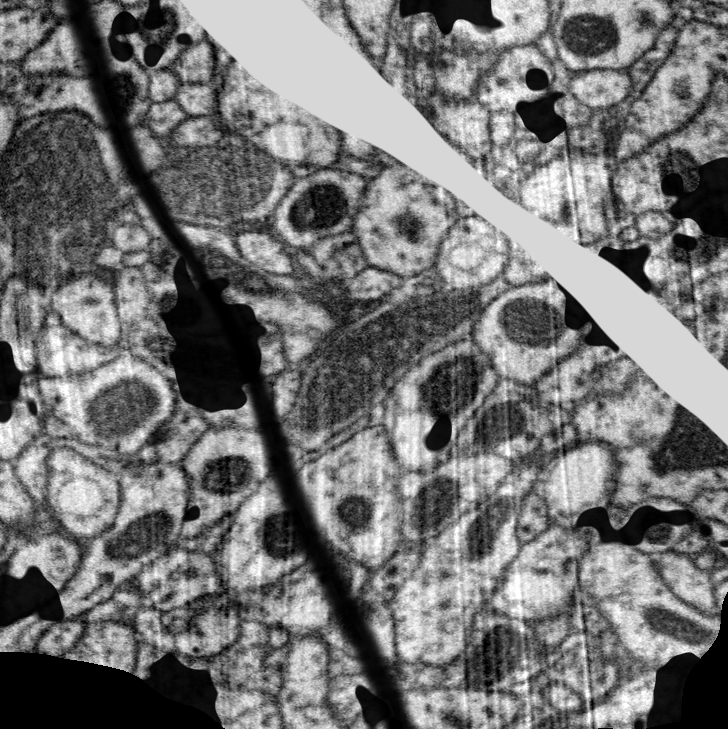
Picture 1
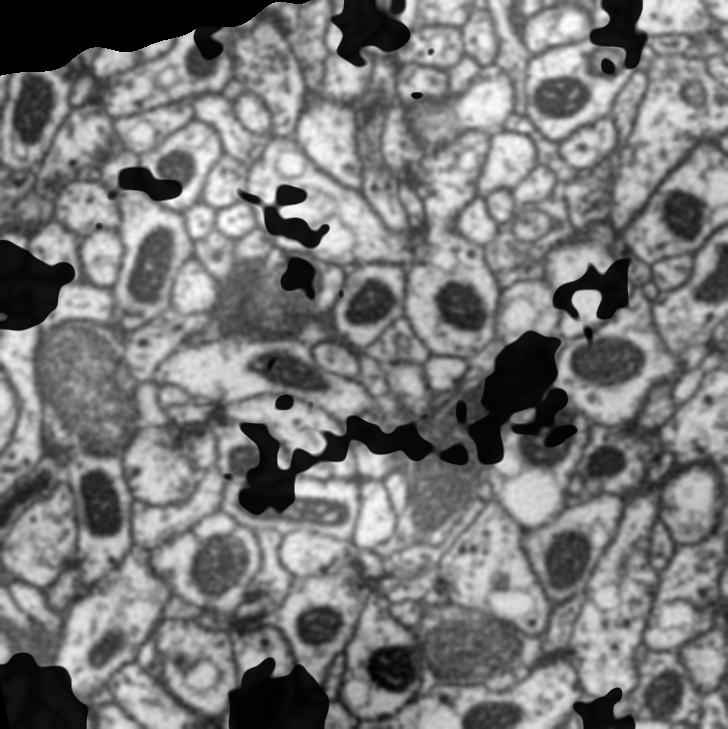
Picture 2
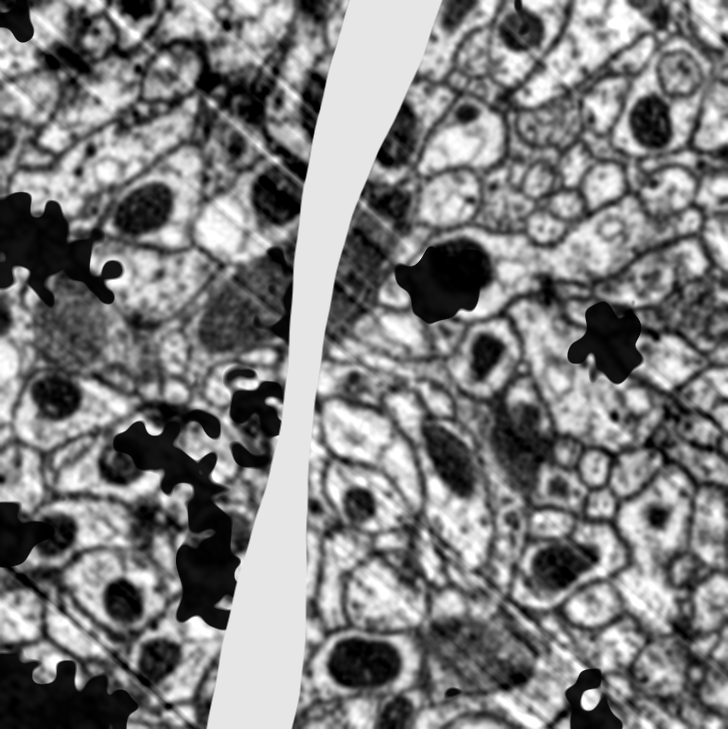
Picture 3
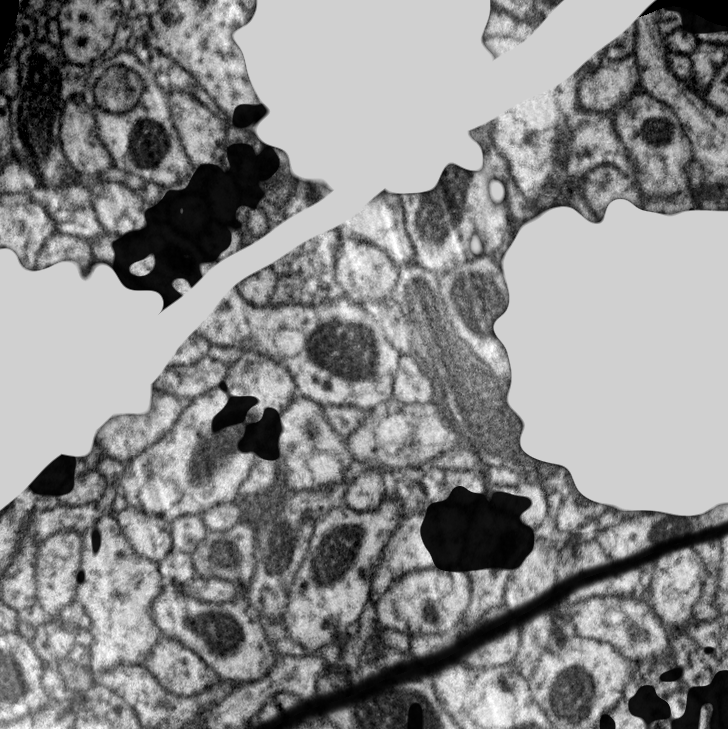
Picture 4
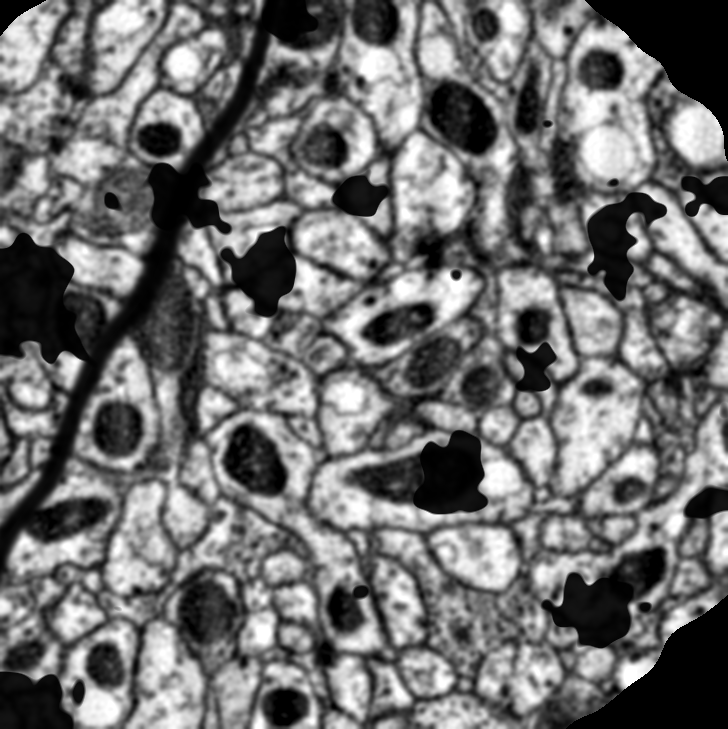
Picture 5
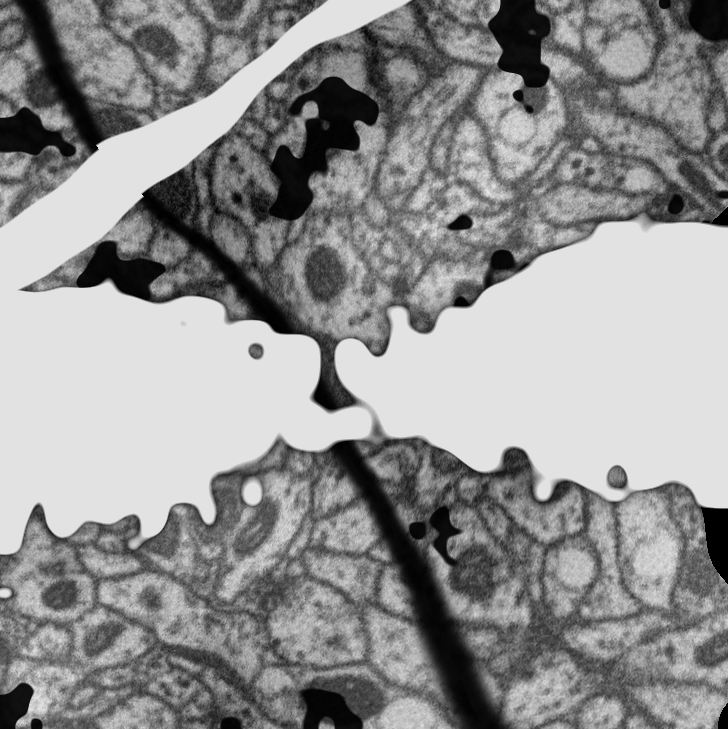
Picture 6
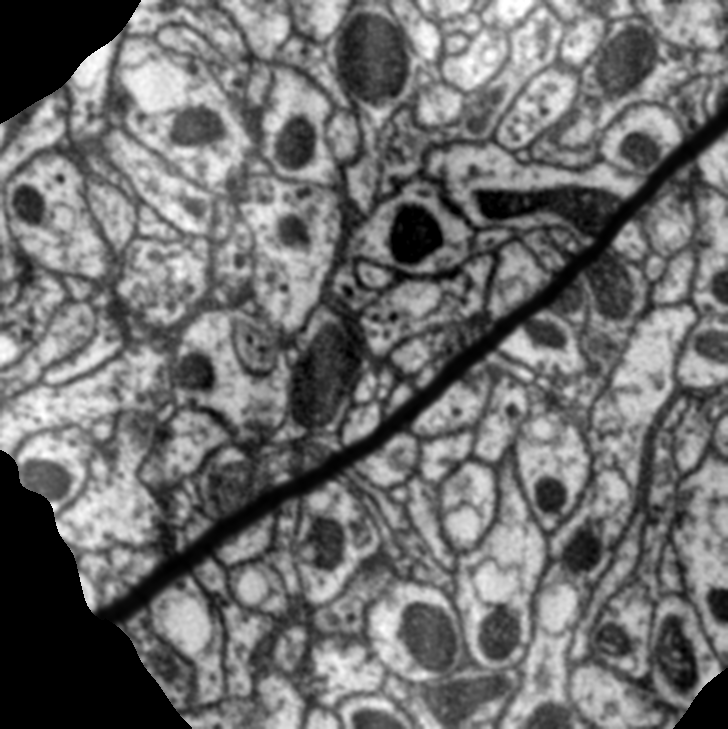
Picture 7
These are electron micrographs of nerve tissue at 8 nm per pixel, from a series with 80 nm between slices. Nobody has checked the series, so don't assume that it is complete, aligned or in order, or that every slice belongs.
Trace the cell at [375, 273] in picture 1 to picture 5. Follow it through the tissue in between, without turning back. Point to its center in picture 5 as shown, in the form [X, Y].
[212, 404]

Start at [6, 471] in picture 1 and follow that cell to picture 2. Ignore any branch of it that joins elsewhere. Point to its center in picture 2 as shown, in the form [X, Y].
[145, 700]

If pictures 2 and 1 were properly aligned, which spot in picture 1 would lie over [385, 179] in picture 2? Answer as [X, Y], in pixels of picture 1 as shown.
[407, 55]

